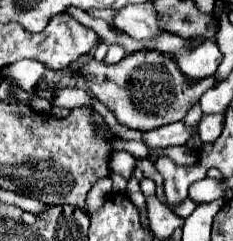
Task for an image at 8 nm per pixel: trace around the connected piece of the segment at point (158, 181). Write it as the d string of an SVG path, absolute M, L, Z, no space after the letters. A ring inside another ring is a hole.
M137 161L137 167L143 171L143 175L145 177L151 177L153 181L155 181L155 185L157 185L157 191L155 191L155 195L165 207L169 207L169 203L165 203L164 191L163 191L163 178L159 173L157 173L157 169L155 169L155 165L151 163L151 161Z

